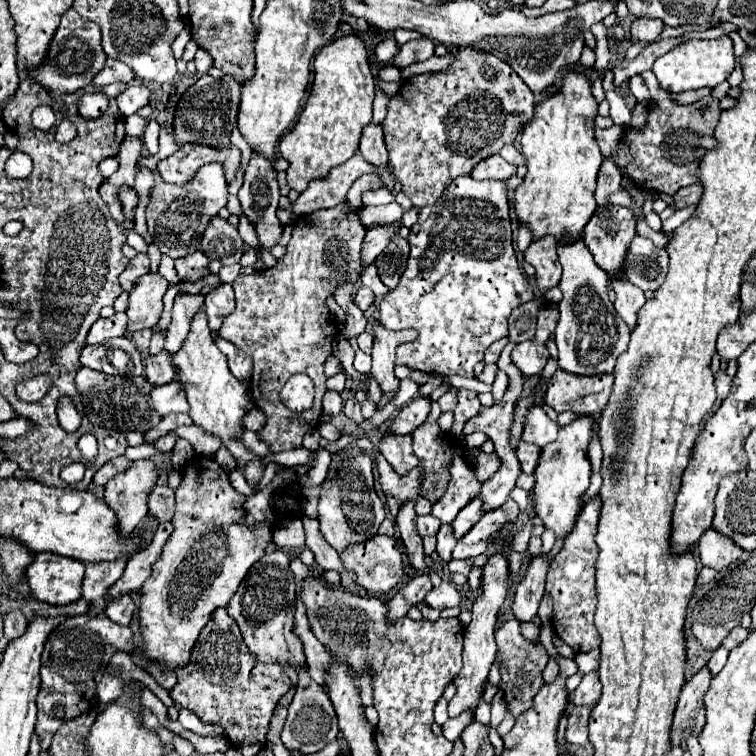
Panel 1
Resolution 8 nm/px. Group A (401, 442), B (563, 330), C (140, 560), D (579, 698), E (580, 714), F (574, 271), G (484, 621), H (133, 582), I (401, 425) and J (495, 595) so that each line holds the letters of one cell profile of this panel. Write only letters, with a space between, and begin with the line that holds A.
A
B F
C H
D
E
G J
I

